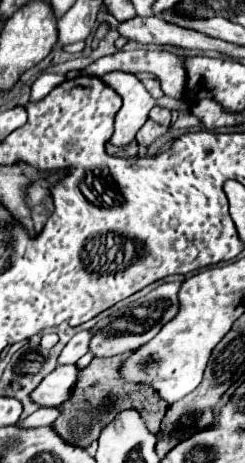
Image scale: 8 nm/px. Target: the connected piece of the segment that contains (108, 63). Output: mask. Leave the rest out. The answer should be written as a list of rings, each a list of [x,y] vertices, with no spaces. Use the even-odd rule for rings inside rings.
[[[134,50],[134,52],[116,52],[112,56],[104,56],[90,64],[84,74],[102,78],[106,72],[122,70],[130,74],[152,72],[162,84],[164,94],[170,98],[182,98],[186,94],[186,70],[184,58],[172,52],[162,50]]]

